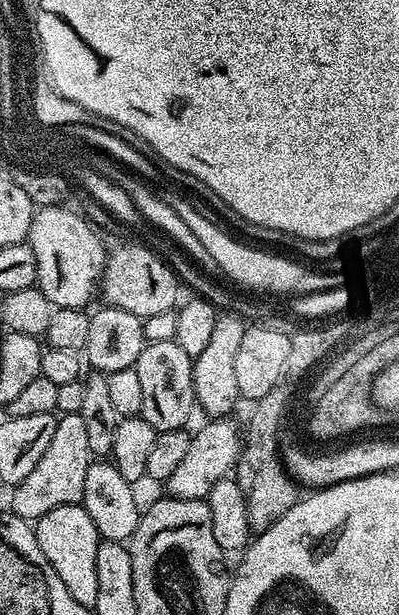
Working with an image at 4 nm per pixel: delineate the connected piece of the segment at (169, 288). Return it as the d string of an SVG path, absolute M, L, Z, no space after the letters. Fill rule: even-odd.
M118 244L115 250L111 249L106 256L106 267L102 270L102 280L100 283L100 298L107 307L115 306L116 309L123 309L126 312L134 313L136 317L145 319L148 316L157 316L159 312L174 310L179 305L178 286L180 279L169 265L159 255L155 254L149 245L124 246L128 244Z

